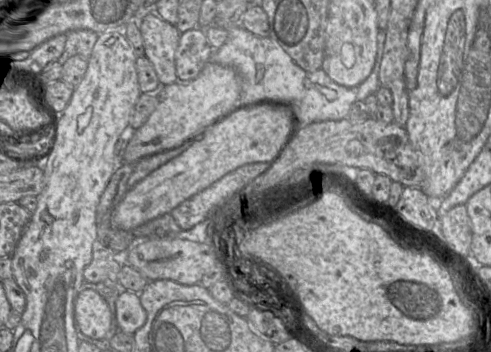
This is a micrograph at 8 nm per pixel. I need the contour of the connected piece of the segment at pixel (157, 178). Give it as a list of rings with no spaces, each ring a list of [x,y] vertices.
[[[261,106],[232,114],[219,124],[199,133],[191,141],[189,148],[129,189],[113,211],[113,224],[131,231],[170,213],[185,200],[243,165],[273,162],[289,129],[290,115],[283,108]]]

